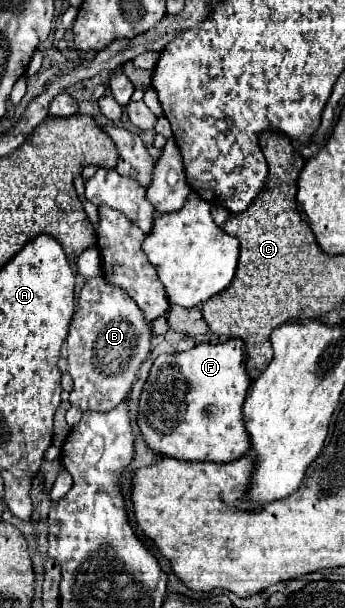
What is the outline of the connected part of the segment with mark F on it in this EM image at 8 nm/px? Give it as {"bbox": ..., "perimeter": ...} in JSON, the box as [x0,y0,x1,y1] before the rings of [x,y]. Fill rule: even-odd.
{"bbox":[137,338,251,462],"perimeter":[[[237,338],[223,344],[197,344],[189,352],[161,354],[155,358],[139,398],[137,426],[147,446],[163,456],[185,462],[233,462],[249,450],[241,406],[251,380],[245,372],[245,344]]]}

